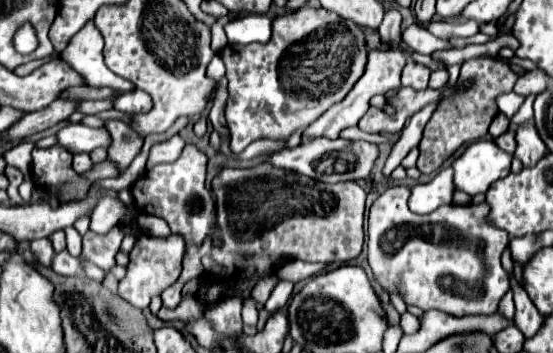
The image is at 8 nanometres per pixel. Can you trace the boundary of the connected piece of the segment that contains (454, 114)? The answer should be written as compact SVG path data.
M475 58L475 60L467 60L461 66L461 76L459 80L471 78L475 80L473 86L467 92L455 94L453 98L439 102L437 110L433 112L433 116L429 118L425 130L423 130L423 140L419 144L419 160L417 160L417 168L423 174L431 174L435 172L453 152L457 152L463 144L475 142L479 138L487 136L487 128L491 124L491 120L495 118L497 104L495 98L503 92L511 92L513 84L517 82L517 74L503 62L497 60L487 60L487 58Z

